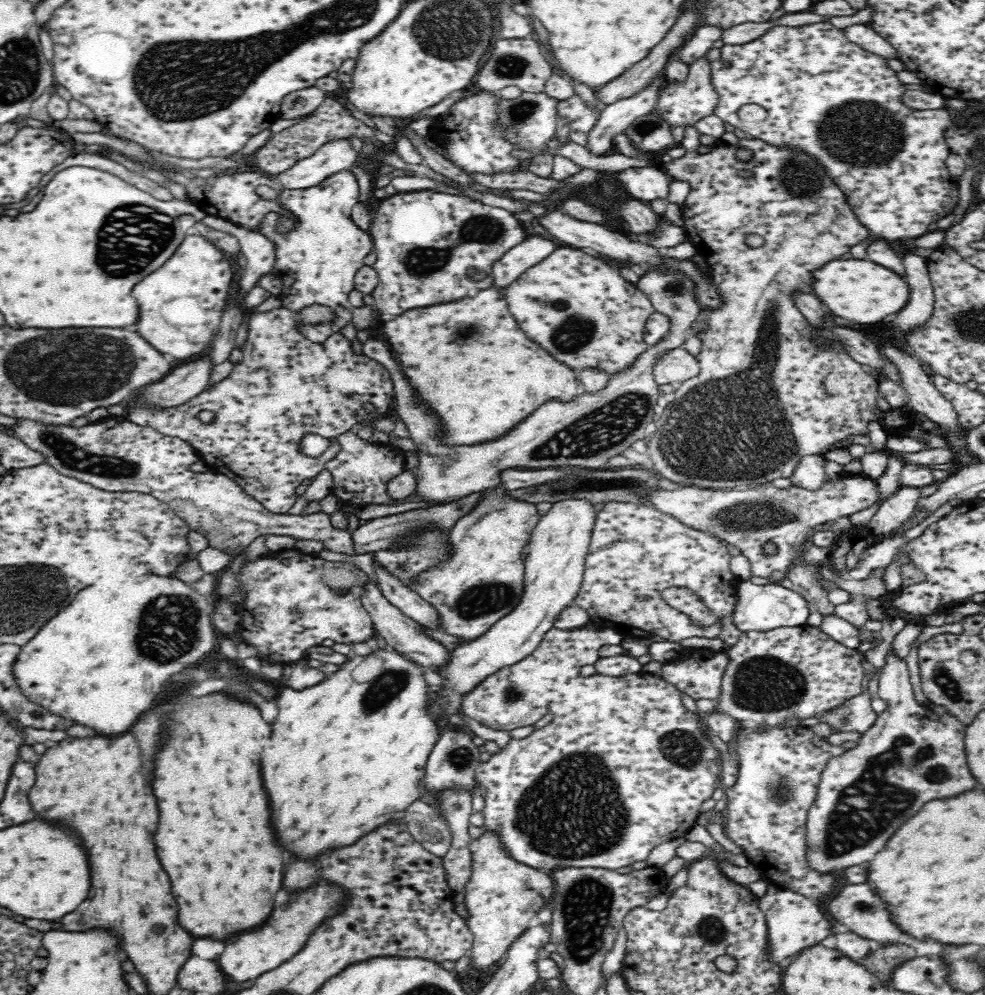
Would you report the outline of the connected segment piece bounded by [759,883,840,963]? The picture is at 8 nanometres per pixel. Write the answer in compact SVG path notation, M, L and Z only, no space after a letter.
M770 883L768 888L767 893L759 898L759 907L765 914L768 925L768 941L771 943L770 959L774 959L776 963L786 956L802 952L812 944L818 944L840 929L825 910L823 903Z

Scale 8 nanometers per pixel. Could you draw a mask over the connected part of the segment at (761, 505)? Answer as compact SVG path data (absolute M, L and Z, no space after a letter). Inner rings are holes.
M844 472L841 477L831 480L826 474L826 478L821 485L815 489L808 489L798 485L790 485L786 488L778 488L771 483L764 483L754 486L742 486L739 488L702 488L698 485L679 485L678 488L668 489L665 487L654 487L643 494L643 500L648 505L652 505L656 510L670 515L679 520L682 524L704 532L708 536L713 536L725 544L731 544L746 556L751 564L752 575L760 576L773 580L783 576L788 568L794 564L798 558L798 550L801 550L806 536L812 532L812 528L826 524L826 522L837 520L842 517L849 517L868 506L872 506L878 498L880 490L876 480L864 475L846 475ZM772 541L779 546L777 555L766 555L762 551L765 542Z

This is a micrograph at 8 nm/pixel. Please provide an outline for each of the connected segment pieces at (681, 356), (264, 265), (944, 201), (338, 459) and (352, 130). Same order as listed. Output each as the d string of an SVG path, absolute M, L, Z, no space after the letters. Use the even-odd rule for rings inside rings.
M682 347L669 351L656 366L654 379L661 384L684 382L696 377L701 367L696 356L689 354Z
M206 215L203 221L210 228L227 232L239 240L241 252L247 260L247 265L246 270L237 273L235 278L235 284L239 290L235 299L238 303L244 304L248 290L258 283L262 276L275 272L276 243L274 240L266 238L266 235L262 235L260 231L239 227L221 218Z
M822 19L808 24L801 24L800 26L776 26L772 30L768 30L764 36L760 36L748 44L740 45L726 45L722 46L722 58L718 61L709 63L710 78L712 88L717 94L716 106L713 113L719 116L724 122L729 122L732 126L739 128L751 137L756 137L770 143L772 145L790 145L796 147L800 151L806 151L812 157L816 157L832 176L832 179L840 185L840 189L844 191L846 200L856 217L869 230L872 238L886 239L888 242L898 242L903 244L906 240L911 238L918 238L929 232L930 224L942 220L944 216L951 214L958 204L958 180L950 174L948 170L946 159L948 158L950 147L944 138L944 130L952 128L952 116L945 108L938 110L912 110L906 107L900 100L900 96L904 92L902 82L899 81L895 70L888 69L885 65L885 59L877 54L872 54L864 50L861 46L850 42L844 30L837 28L830 19ZM743 104L760 104L768 110L768 118L760 124L754 126L744 126L738 116L736 110Z
M352 431L338 436L336 442L340 445L340 452L330 460L330 463L325 465L325 469L330 472L332 479L334 479L332 494L336 496L338 504L349 504L354 507L364 507L369 504L396 506L396 504L418 501L416 493L409 494L403 499L394 499L386 490L387 482L401 474L407 467L403 452L390 446L390 444L375 444L371 441L364 441Z
M326 99L302 121L290 126L290 128L286 128L286 130L282 130L282 132L272 134L266 143L255 151L255 168L276 176L294 166L299 160L310 156L328 140L340 137L349 139L352 135L356 135L361 139L363 137L373 137L373 134L371 128L362 120L355 118L346 106L334 99Z

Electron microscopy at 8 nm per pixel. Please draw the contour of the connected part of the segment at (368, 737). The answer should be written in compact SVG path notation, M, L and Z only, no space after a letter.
M386 646L384 648L374 647L370 654L360 655L350 653L348 658L337 665L337 670L325 675L325 677L315 685L304 687L303 689L294 689L292 687L282 686L279 690L278 698L278 718L272 730L270 744L262 750L260 760L262 760L262 772L264 772L264 782L268 788L268 794L272 798L272 810L274 810L274 824L278 828L278 836L286 846L290 846L294 852L302 856L318 856L326 848L336 848L336 846L346 846L354 844L360 840L360 836L374 832L378 826L386 824L388 820L399 818L402 812L416 800L421 799L424 791L424 776L426 776L426 764L436 742L441 737L440 726L435 715L430 711L430 682L434 676L430 670L410 659L408 655L400 653L394 647Z

